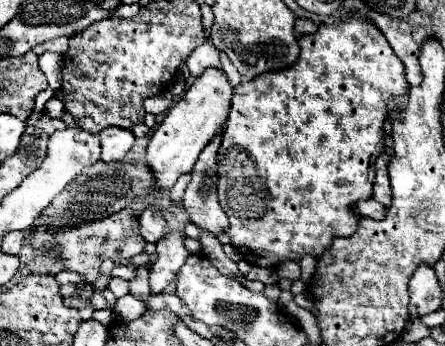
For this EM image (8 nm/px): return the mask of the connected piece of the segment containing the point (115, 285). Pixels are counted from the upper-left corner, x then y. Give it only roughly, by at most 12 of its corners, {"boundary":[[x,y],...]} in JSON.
{"boundary":[[110,279],[108,289],[114,297],[128,295],[128,281]]}

